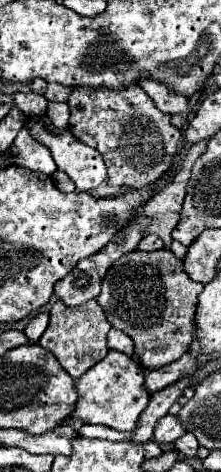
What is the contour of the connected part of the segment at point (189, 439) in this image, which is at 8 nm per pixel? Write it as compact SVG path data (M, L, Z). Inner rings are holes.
M186 432L184 436L180 436L176 442L174 442L174 448L180 452L180 454L184 454L184 456L196 456L196 452L198 452L198 440L196 440L196 436L192 434L192 432Z

